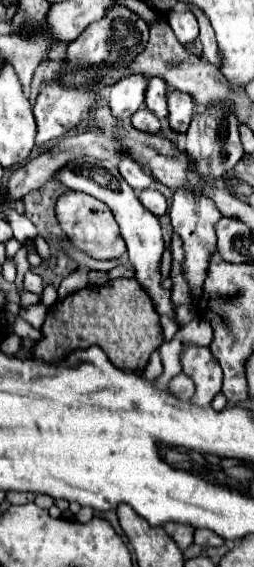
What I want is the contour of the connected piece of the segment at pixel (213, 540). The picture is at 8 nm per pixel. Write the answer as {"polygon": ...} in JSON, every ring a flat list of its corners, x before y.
{"polygon":[[199,529,199,531,195,531,195,541,193,543,201,545,201,547,205,547,205,545,221,547,221,545,225,545,225,539,223,537,217,537,217,533,213,533,209,529]]}

